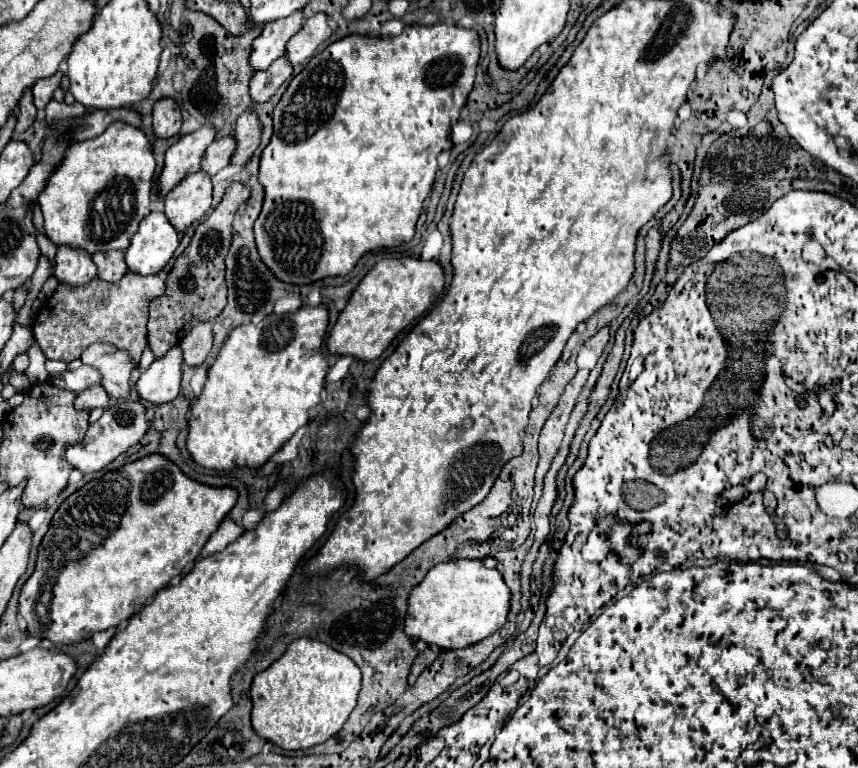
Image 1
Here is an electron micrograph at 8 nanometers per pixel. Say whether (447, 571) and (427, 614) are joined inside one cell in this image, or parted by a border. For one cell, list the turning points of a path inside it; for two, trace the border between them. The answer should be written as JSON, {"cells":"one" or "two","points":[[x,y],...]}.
{"cells":"one","points":[[441,612]]}

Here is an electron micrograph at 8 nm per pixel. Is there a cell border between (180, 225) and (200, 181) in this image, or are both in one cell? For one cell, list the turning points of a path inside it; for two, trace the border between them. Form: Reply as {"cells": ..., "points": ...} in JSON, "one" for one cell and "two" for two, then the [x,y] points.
{"cells":"one","points":[[185,196]]}

